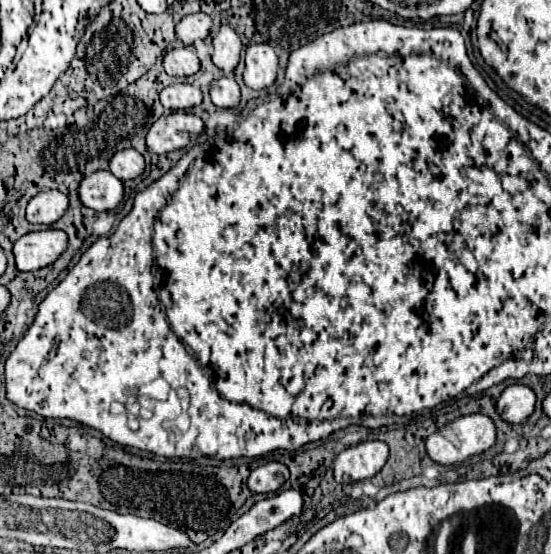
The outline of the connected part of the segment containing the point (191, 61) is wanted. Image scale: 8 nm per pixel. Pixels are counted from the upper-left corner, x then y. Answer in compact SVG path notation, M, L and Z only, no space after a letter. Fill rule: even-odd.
M185 46L173 48L165 54L163 66L169 76L191 76L199 70L199 58L193 50L189 50Z

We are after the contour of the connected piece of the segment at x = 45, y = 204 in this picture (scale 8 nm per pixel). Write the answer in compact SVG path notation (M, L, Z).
M59 190L39 192L27 206L27 220L31 224L55 224L69 208L67 194Z

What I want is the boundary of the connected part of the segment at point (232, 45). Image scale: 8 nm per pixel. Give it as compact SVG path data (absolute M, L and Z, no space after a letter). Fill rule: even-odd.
M223 24L217 36L213 38L213 64L221 68L225 74L231 74L239 64L241 48L243 44L237 32L231 26Z

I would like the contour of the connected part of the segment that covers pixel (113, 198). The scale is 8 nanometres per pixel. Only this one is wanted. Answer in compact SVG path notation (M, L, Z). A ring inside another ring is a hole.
M99 170L83 178L83 182L79 184L81 202L95 212L115 210L123 196L125 196L123 182L115 178L109 170Z

